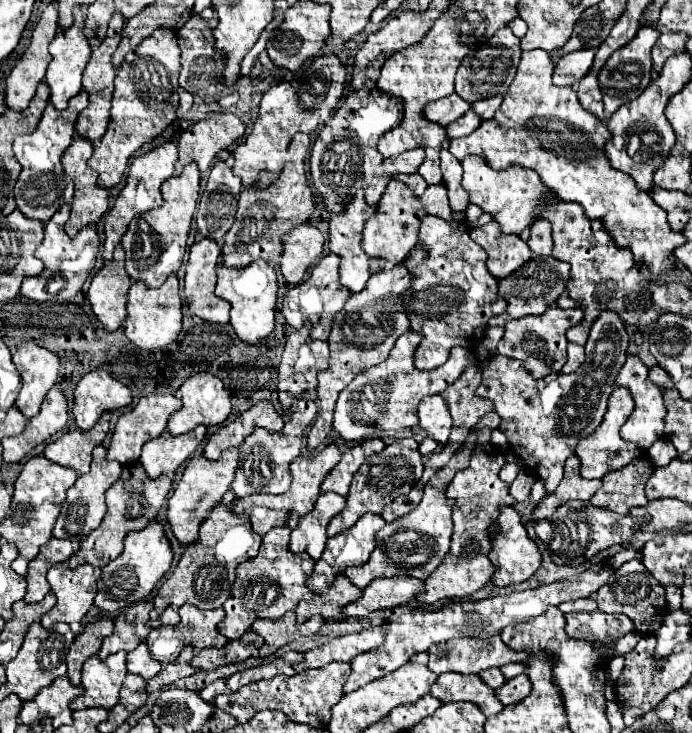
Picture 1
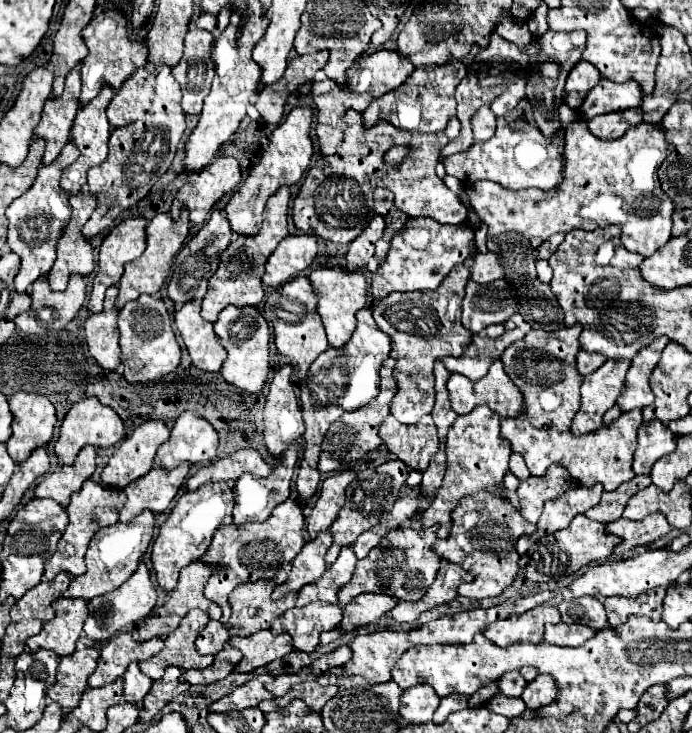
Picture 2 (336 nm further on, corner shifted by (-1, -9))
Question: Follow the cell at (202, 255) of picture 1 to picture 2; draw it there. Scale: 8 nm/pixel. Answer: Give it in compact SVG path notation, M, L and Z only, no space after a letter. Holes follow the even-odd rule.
M186 303L180 311L176 311L174 319L194 367L206 373L218 373L226 359L226 351L218 345L212 323L202 319L200 307Z

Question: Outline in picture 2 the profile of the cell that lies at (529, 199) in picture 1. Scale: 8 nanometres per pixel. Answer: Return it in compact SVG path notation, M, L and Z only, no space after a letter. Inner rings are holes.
M574 121L566 127L566 169L564 179L556 189L510 191L502 185L496 185L494 181L474 181L466 187L466 193L470 195L470 203L476 209L478 217L488 225L488 235L492 237L506 231L514 231L524 235L526 239L548 239L554 233L568 233L572 229L594 231L600 227L618 225L622 229L622 245L632 253L650 257L654 251L658 251L662 245L670 241L674 201L670 201L670 197L664 195L664 191L660 189L656 171L672 151L674 147L666 142L664 133L658 125L642 123L630 129L630 133L626 133L626 137L620 137L618 141L602 141L590 133L586 121Z

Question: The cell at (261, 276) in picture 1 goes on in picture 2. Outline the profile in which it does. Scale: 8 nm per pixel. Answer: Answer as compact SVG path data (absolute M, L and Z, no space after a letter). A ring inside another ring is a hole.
M230 307L220 313L220 317L214 325L214 333L220 337L220 345L228 353L228 359L224 361L222 371L220 371L224 381L242 391L258 395L262 391L266 375L270 371L270 363L268 363L270 329L268 329L266 319L254 307L246 307L246 309Z

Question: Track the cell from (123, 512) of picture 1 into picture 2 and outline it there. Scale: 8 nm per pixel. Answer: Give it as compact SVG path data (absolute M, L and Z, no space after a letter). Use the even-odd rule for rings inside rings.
M140 513L128 523L116 523L104 529L98 529L94 539L90 541L90 547L86 551L86 575L74 577L70 581L70 587L62 597L82 597L86 601L116 591L128 577L134 575L142 555L146 553L150 541L152 541L152 529L154 529L154 515L152 513Z

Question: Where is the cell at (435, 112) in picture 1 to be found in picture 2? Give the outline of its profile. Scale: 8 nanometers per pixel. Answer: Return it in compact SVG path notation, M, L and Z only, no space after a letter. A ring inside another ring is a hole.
M356 113L346 121L346 125L342 149L334 157L320 157L316 161L294 199L292 219L296 229L342 245L354 241L372 219L372 195L376 187L390 189L396 195L396 209L410 217L432 217L442 225L466 221L468 209L434 171L436 161L440 161L442 147L460 133L456 117L442 133L410 133L392 127L388 121L380 121L378 125L366 129L362 125L362 117ZM394 145L406 145L410 149L400 165L384 161L384 153Z

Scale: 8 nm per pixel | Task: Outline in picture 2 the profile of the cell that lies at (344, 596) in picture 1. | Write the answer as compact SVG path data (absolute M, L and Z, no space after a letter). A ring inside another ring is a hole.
M310 603L306 607L294 607L284 613L282 627L294 639L294 647L304 653L312 653L318 645L322 631L336 629L342 621L342 609L338 605Z

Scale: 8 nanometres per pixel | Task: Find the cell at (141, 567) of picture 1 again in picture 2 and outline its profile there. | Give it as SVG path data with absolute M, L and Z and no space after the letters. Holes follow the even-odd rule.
M140 561L136 573L126 583L122 583L122 587L118 587L114 593L108 593L106 597L96 597L94 601L88 603L90 615L86 619L84 633L86 633L88 639L104 643L110 637L114 637L116 631L128 629L128 627L136 625L138 621L146 619L154 605L156 605L156 589L154 589L154 585L150 581L150 573L148 573L146 565Z

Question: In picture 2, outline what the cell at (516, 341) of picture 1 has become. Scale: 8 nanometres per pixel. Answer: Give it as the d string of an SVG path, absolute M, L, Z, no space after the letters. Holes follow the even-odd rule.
M580 325L552 333L532 329L522 341L512 343L504 351L500 361L504 363L506 375L520 389L524 409L518 419L502 419L500 433L510 439L512 451L526 459L532 475L540 477L556 463L568 469L580 486L592 487L600 482L604 491L614 491L634 477L632 457L636 449L636 431L642 425L642 411L632 409L632 415L620 415L610 425L600 425L586 435L574 435L570 431L572 419L580 409L580 385L584 381L576 369L576 355L580 351L578 335Z

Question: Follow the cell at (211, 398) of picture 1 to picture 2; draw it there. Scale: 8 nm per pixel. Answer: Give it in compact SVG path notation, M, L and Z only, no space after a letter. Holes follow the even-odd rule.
M186 411L176 419L170 431L170 439L158 449L154 463L164 469L174 469L182 461L192 465L208 463L216 457L216 447L218 433L214 427L208 421Z

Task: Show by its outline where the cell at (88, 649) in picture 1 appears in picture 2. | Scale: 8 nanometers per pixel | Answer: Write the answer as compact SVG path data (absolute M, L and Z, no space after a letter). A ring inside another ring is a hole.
M78 649L68 657L60 659L58 671L56 671L56 682L46 695L57 702L64 715L75 709L87 688L87 680L90 673L94 673L98 661L96 649Z

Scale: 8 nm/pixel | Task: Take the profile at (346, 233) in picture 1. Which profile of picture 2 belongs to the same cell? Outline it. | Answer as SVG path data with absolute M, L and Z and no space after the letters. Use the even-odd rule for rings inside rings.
M322 269L322 271L312 271L308 279L318 297L316 309L322 319L322 325L326 329L328 343L330 343L330 347L340 349L342 345L346 345L346 341L350 339L350 333L354 331L356 313L366 307L366 293L368 293L366 277L362 271L346 273L344 269Z

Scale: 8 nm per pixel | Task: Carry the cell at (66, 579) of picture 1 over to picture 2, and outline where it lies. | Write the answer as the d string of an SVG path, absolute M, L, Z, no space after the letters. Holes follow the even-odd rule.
M60 597L54 603L56 617L44 623L42 631L26 641L26 651L36 653L38 649L50 649L58 657L70 655L76 649L76 641L82 635L84 621L88 617L88 603L82 599Z

